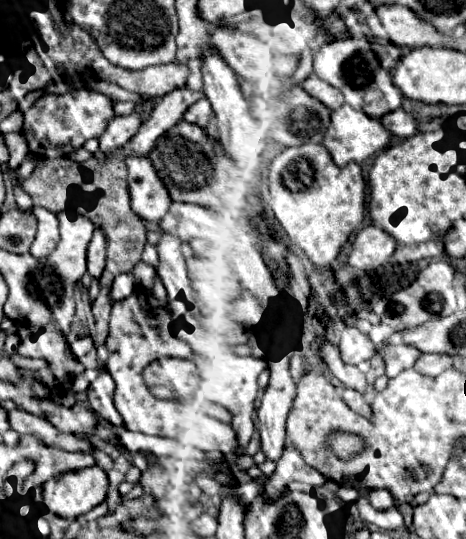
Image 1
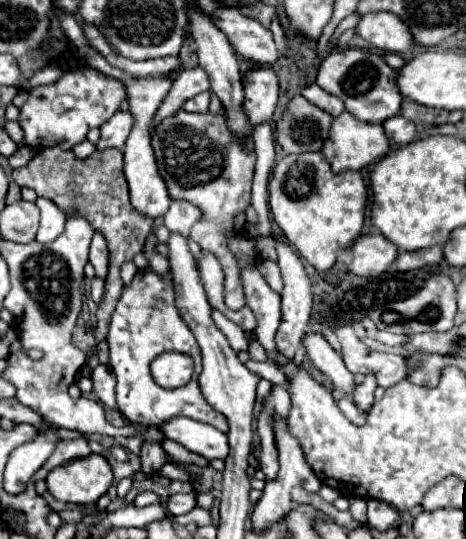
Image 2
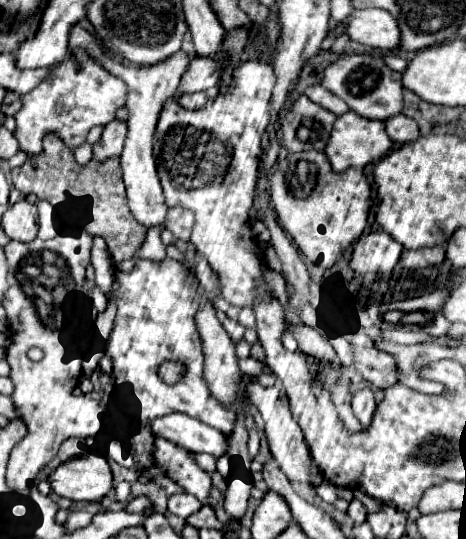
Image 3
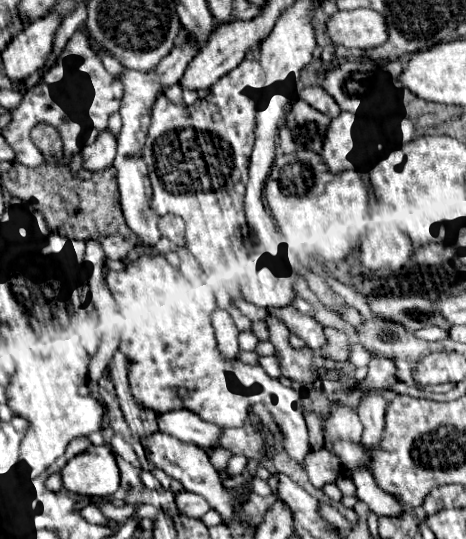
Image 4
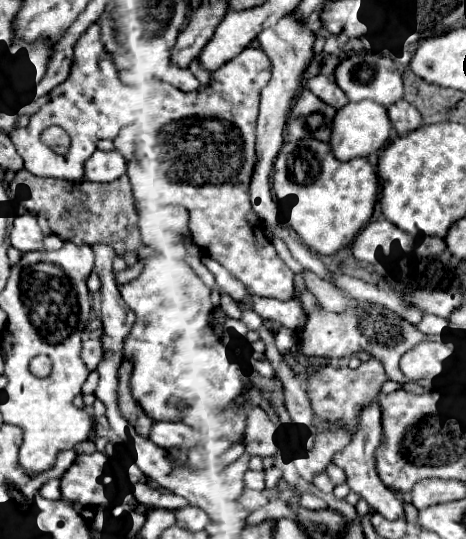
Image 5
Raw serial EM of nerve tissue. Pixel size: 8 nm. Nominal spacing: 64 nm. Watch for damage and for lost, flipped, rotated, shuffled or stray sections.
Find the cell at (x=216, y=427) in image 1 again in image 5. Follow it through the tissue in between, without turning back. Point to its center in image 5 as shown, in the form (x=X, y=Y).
(x=169, y=436)

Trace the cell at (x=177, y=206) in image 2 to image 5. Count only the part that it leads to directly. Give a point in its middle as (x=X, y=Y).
(x=175, y=217)

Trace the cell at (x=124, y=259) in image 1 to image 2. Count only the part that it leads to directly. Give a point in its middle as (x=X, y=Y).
(x=95, y=188)

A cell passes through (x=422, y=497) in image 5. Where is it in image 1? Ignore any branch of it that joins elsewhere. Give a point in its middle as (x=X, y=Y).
(x=456, y=482)

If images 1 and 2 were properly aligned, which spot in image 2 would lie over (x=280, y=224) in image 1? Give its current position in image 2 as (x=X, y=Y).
(x=278, y=233)

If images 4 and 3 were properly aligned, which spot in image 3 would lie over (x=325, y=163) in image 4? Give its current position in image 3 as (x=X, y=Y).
(x=332, y=161)

